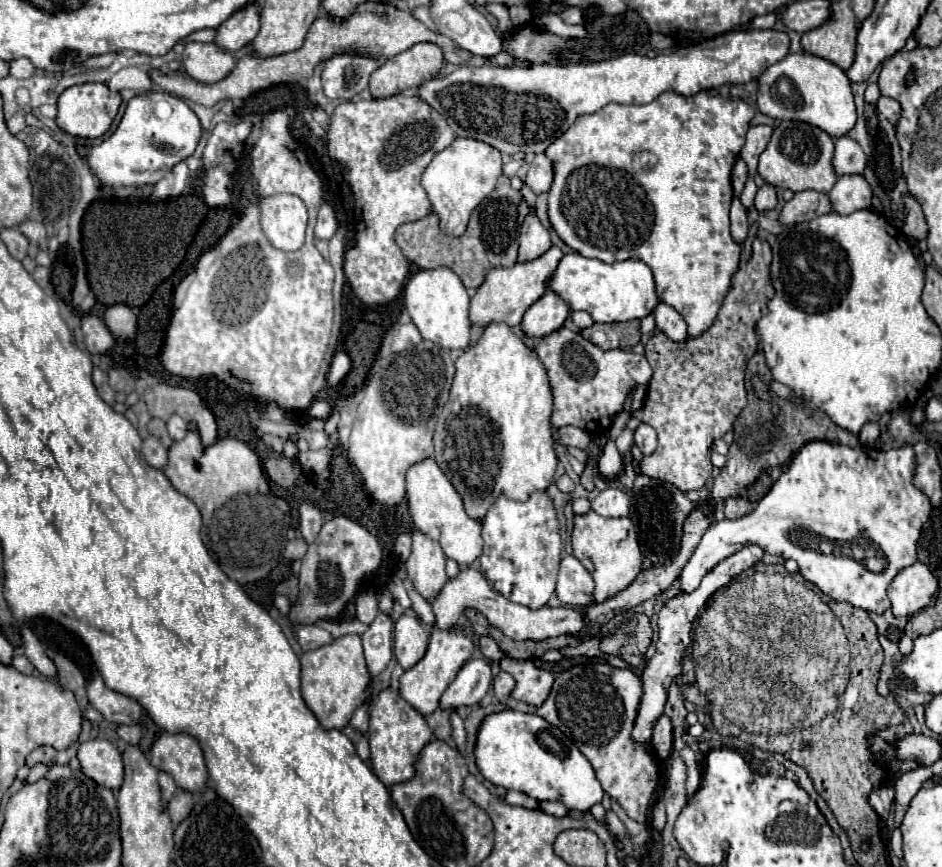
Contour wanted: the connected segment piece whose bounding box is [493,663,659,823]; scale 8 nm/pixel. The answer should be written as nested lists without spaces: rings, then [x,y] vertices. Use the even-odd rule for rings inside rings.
[[[589,663],[589,665],[577,665],[577,667],[571,667],[567,671],[563,671],[557,679],[555,679],[555,685],[551,689],[551,695],[547,697],[547,701],[541,705],[541,707],[531,707],[531,705],[525,705],[525,703],[519,703],[513,699],[511,691],[513,691],[513,685],[515,685],[515,679],[505,673],[505,671],[499,671],[497,677],[493,679],[493,691],[495,691],[495,697],[507,705],[509,709],[517,709],[517,711],[525,711],[525,713],[537,713],[541,715],[545,721],[549,721],[551,725],[555,725],[557,729],[561,729],[575,745],[577,749],[589,759],[591,767],[595,769],[595,775],[597,779],[601,781],[605,793],[615,799],[631,819],[639,821],[639,823],[645,823],[647,819],[647,811],[649,811],[649,803],[651,803],[651,797],[657,789],[657,781],[659,781],[659,767],[657,767],[657,761],[655,761],[655,755],[653,755],[653,749],[649,743],[641,743],[641,741],[635,741],[631,737],[631,731],[633,731],[633,723],[637,719],[637,711],[639,711],[639,705],[641,705],[641,679],[629,671],[629,669],[615,669],[607,663]]]

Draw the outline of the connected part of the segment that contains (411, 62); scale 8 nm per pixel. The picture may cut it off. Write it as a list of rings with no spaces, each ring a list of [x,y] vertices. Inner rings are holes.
[[[417,43],[413,45],[411,49],[395,55],[395,57],[389,57],[373,75],[371,75],[371,83],[369,83],[369,89],[373,93],[375,99],[383,99],[383,97],[393,97],[405,89],[413,89],[413,87],[419,87],[425,79],[433,79],[439,69],[443,65],[443,51],[441,47],[433,45],[433,43]]]

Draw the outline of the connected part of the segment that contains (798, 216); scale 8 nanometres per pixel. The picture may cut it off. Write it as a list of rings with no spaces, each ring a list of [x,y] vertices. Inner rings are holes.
[[[801,191],[801,193],[795,193],[795,197],[789,203],[785,203],[779,215],[779,221],[783,225],[797,225],[815,217],[821,217],[829,211],[831,211],[831,203],[825,193]]]

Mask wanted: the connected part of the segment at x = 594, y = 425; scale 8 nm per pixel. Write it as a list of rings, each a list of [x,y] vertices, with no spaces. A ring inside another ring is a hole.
[[[567,327],[541,337],[535,353],[543,361],[553,389],[555,407],[551,423],[555,429],[573,425],[585,431],[607,431],[613,417],[623,409],[627,393],[637,385],[647,385],[653,375],[645,355],[623,349],[603,351]]]

